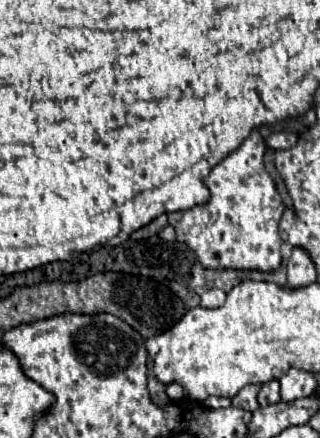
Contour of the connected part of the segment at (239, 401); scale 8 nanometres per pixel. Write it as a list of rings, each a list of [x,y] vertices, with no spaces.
[[[248,385],[232,399],[232,405],[246,409],[246,411],[256,411],[258,409],[256,397],[258,397],[258,385]]]

